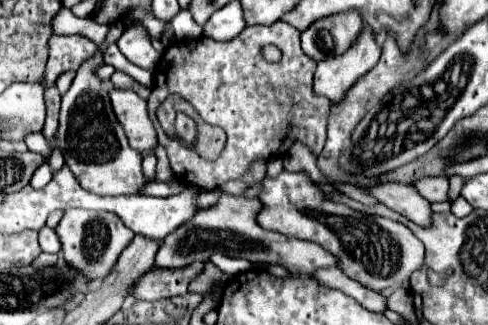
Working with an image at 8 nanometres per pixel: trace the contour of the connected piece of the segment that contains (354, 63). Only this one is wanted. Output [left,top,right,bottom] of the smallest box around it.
[313,27,381,101]

